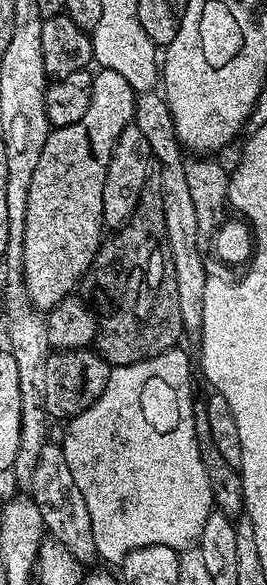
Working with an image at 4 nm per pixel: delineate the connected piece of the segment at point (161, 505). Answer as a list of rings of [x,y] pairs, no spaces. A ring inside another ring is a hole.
[[[176,347],[157,355],[156,358],[141,360],[138,363],[115,365],[109,374],[108,386],[104,386],[104,394],[92,402],[78,416],[69,421],[66,428],[66,437],[60,440],[64,458],[67,459],[68,467],[72,470],[73,478],[84,496],[85,505],[88,508],[88,515],[92,522],[92,538],[95,539],[95,550],[99,557],[106,559],[110,566],[121,565],[128,553],[140,546],[168,546],[185,550],[199,539],[204,524],[214,505],[212,486],[208,482],[208,474],[204,462],[200,462],[200,446],[196,442],[196,430],[194,429],[194,405],[196,397],[190,389],[192,384],[190,360],[181,347]]]

